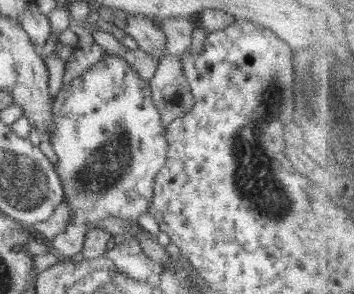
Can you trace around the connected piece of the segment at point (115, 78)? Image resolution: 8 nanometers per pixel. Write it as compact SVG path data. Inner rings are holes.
M105 55L83 75L71 80L69 86L61 87L52 101L55 129L50 142L58 157L58 177L68 196L65 202L70 205L74 217L65 232L51 241L51 252L62 259L70 259L82 252L87 231L84 219L139 218L148 211L153 198L153 181L165 164L169 143L165 137L166 127L152 100L150 81L139 77L129 63L119 56Z

